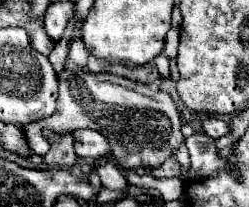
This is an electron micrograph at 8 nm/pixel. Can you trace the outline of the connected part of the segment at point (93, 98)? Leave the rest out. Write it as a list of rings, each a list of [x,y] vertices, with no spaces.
[[[64,69],[58,75],[60,95],[58,95],[58,113],[48,119],[40,119],[24,127],[26,139],[34,153],[46,155],[50,144],[42,135],[42,129],[52,129],[54,133],[66,133],[76,129],[94,129],[106,137],[110,143],[110,159],[120,167],[128,169],[148,169],[162,165],[162,161],[176,155],[178,147],[184,145],[184,135],[180,131],[180,115],[172,97],[164,91],[144,91],[132,87],[128,79],[108,75],[108,73],[90,73],[78,69]]]

